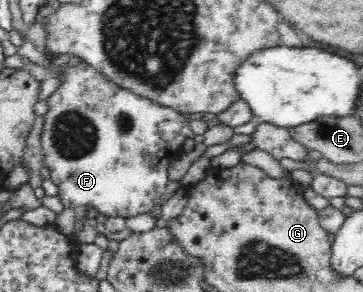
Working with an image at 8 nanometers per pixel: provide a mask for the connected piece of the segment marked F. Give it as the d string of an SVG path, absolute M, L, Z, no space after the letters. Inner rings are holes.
M74 62L70 68L66 68L59 73L62 84L48 98L49 110L46 112L43 120L40 140L45 166L50 170L51 179L59 186L61 202L65 208L76 208L76 206L94 208L96 212L99 212L100 218L110 216L133 217L149 212L159 202L160 196L169 182L167 175L169 162L181 156L184 138L192 135L187 124L188 120L173 108L154 104L147 98L138 96L125 88L115 85L111 81L106 80L102 73L92 69L90 66L86 66L86 64Z

